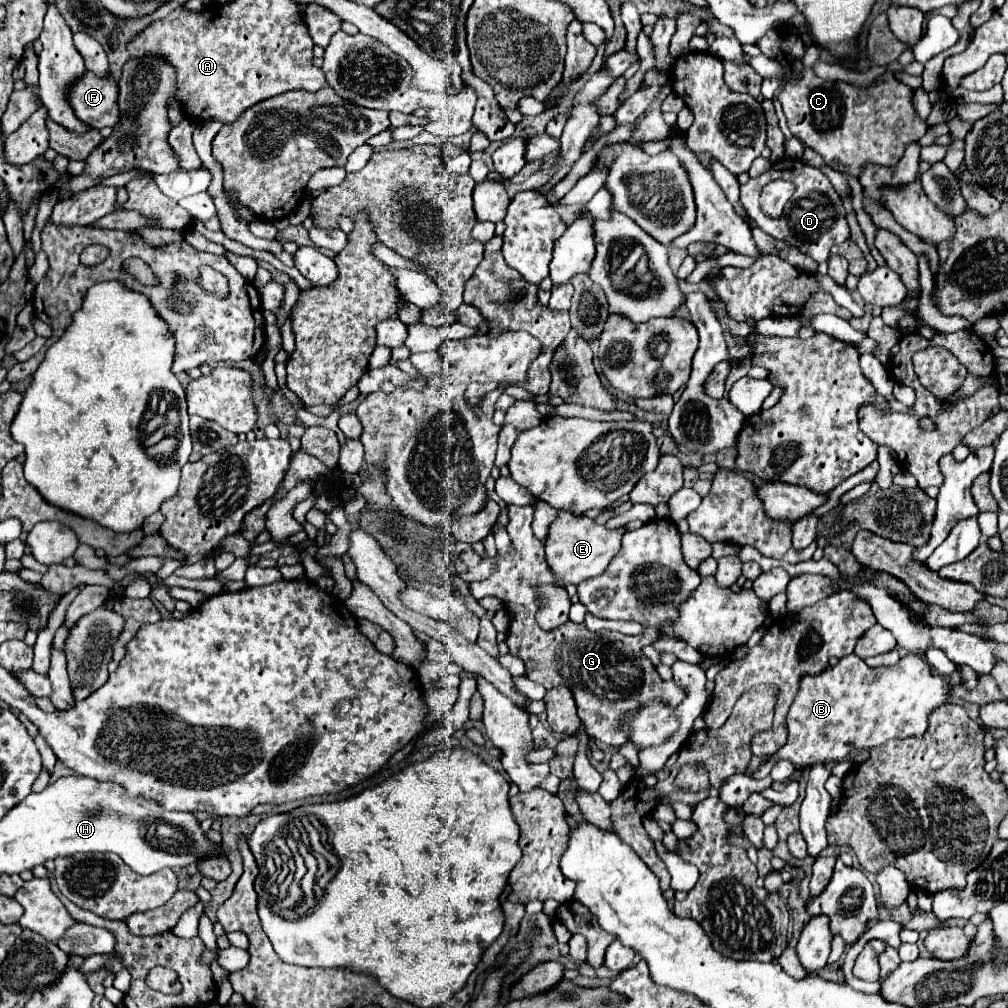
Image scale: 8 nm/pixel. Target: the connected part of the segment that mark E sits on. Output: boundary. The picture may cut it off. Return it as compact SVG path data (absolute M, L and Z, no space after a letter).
M557 510L557 518L551 524L551 532L545 540L545 558L547 566L551 566L551 574L555 574L555 582L563 582L563 586L569 584L581 584L583 580L595 578L603 574L611 558L619 552L621 536L625 534L623 528L619 530L607 530L605 526L595 524L591 518L575 518L569 514L569 510Z

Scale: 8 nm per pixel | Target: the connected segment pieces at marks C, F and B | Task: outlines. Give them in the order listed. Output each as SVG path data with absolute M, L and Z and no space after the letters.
M801 58L791 60L791 70L799 80L787 82L777 94L789 130L803 144L819 152L833 170L859 176L865 162L895 166L903 156L905 146L927 132L927 124L923 124L911 104L913 90L895 82L891 72L879 76L877 84L869 88L857 88L841 80L821 80Z
M83 72L69 88L69 104L75 116L89 128L115 126L119 120L117 82L111 76Z
M849 654L841 658L833 668L827 668L825 672L817 676L805 676L801 682L801 690L791 704L791 710L787 714L787 744L775 752L769 760L765 760L759 768L761 778L765 778L773 764L779 760L791 760L793 764L801 768L809 768L815 762L841 762L845 760L851 750L871 750L875 746L885 744L891 738L907 738L915 734L923 734L927 730L927 714L931 714L933 708L945 704L949 698L949 680L937 676L927 662L923 662L917 654L907 654L897 662L897 666L881 666L881 668L869 668L859 656Z

